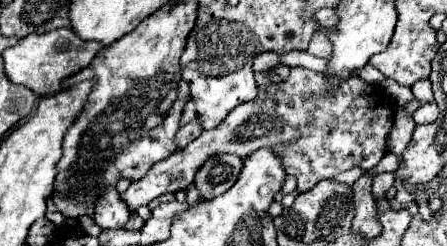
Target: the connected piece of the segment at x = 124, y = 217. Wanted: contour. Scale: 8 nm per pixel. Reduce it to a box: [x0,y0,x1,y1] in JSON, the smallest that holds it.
[95,189,129,229]

